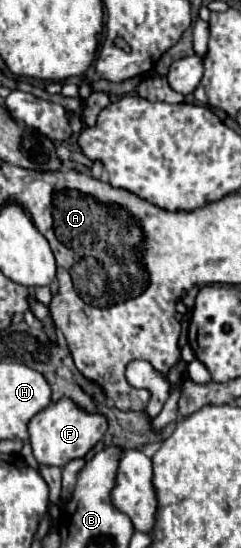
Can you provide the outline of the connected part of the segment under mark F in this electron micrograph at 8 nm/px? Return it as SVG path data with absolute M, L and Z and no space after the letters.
M63 397L57 403L51 403L43 411L39 411L29 421L29 435L31 435L31 447L37 463L41 465L57 465L63 467L71 459L85 457L93 445L105 435L107 431L107 419L101 413L87 413L83 411L75 401Z

